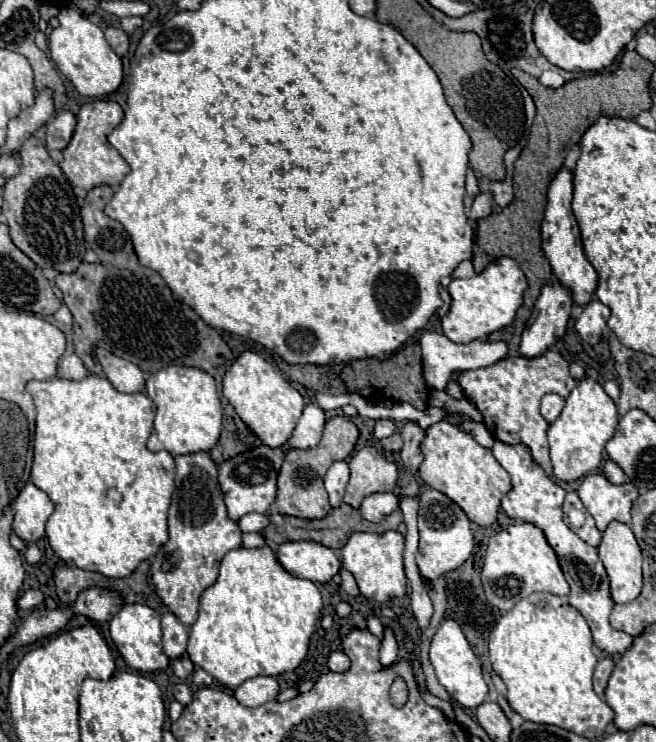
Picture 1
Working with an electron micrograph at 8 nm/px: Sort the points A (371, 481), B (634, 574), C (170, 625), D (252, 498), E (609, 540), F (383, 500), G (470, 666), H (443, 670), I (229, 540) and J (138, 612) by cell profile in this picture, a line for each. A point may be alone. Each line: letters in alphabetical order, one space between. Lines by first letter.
A
B E
C
D
F
G H
I
J

